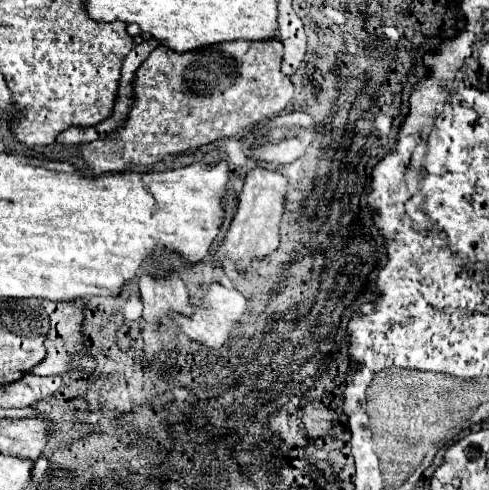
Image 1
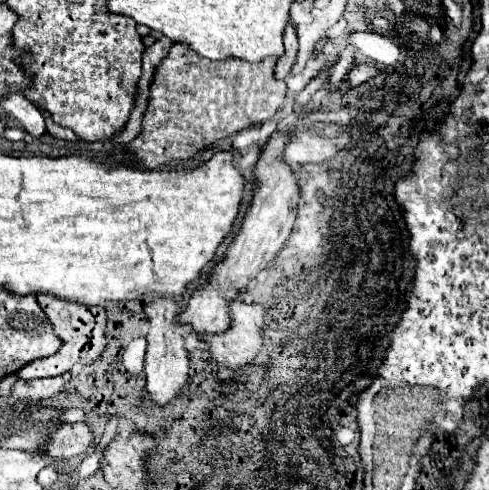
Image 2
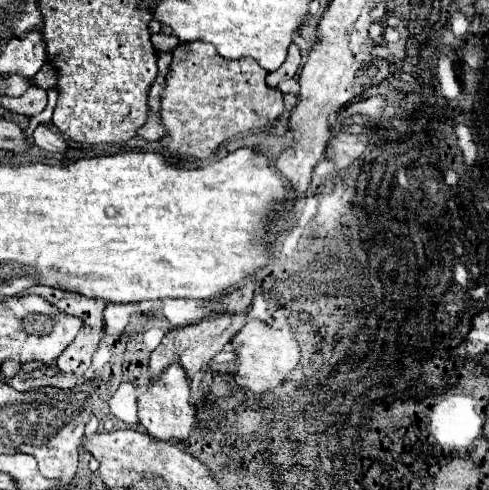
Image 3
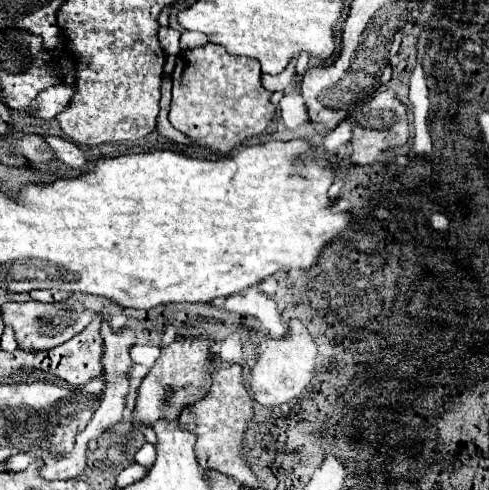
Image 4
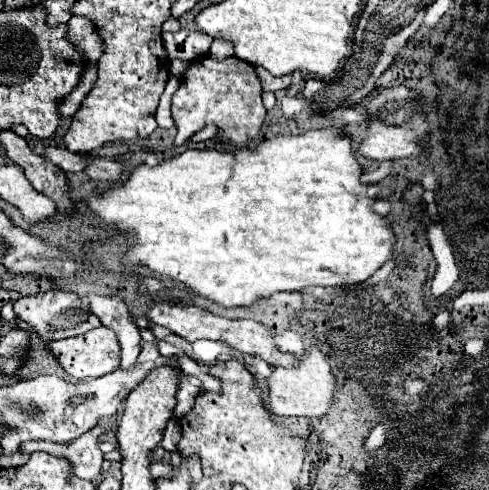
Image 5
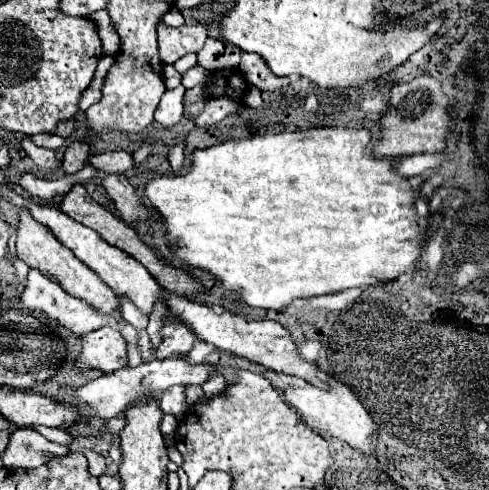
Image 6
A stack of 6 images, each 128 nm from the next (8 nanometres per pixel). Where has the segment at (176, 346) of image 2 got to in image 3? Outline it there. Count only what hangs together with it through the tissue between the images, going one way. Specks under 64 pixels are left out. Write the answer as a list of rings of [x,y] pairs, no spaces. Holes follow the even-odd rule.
[[[172,364],[172,368],[168,368],[168,372],[164,372],[164,376],[160,376],[160,380],[156,380],[156,384],[148,384],[148,390],[144,392],[144,396],[140,398],[140,422],[142,426],[146,426],[146,432],[158,440],[158,442],[170,442],[170,444],[182,444],[188,442],[190,432],[196,426],[196,410],[190,406],[188,402],[188,394],[190,394],[190,386],[188,380],[184,380],[184,372],[180,372],[180,368],[176,368],[176,364]]]

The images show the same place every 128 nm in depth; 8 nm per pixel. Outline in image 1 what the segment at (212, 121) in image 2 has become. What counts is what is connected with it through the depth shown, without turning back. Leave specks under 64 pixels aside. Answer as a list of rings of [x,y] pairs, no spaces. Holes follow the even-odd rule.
[[[264,40],[264,42],[232,42],[232,44],[214,44],[208,48],[200,48],[196,52],[178,54],[166,46],[158,46],[138,68],[134,80],[134,106],[124,128],[112,132],[104,140],[84,144],[82,156],[88,162],[90,174],[106,174],[106,172],[124,172],[136,166],[152,166],[166,156],[182,154],[192,148],[206,146],[220,138],[230,138],[240,134],[244,128],[280,114],[292,94],[294,86],[288,76],[280,72],[282,60],[282,42],[280,40]]]

